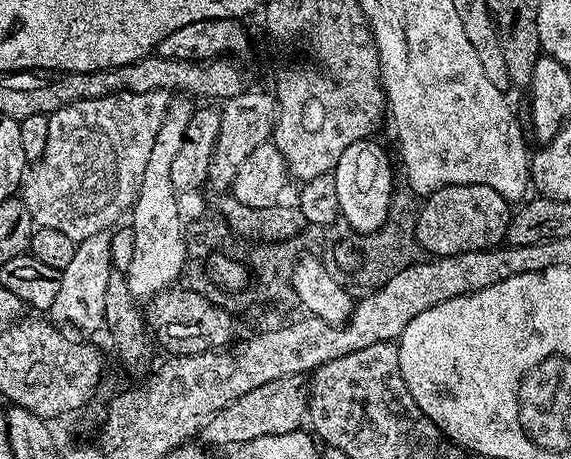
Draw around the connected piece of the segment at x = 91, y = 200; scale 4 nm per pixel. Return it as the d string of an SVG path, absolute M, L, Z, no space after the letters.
M118 91L115 95L73 101L51 112L47 121L49 141L45 141L45 153L30 168L21 184L21 198L25 209L29 209L32 224L45 229L58 229L65 233L65 237L76 241L116 224L118 215L123 211L123 195L131 197L139 190L145 173L145 161L149 161L157 129L161 129L168 106L169 95L165 91Z

